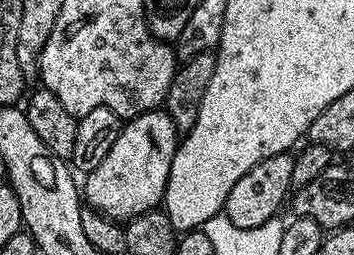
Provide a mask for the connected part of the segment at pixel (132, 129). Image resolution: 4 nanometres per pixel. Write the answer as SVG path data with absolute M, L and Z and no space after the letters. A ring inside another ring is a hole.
M166 109L150 110L130 119L113 140L109 156L97 168L86 171L87 183L81 186L86 205L116 220L130 220L156 209L167 190L176 145L177 131Z

